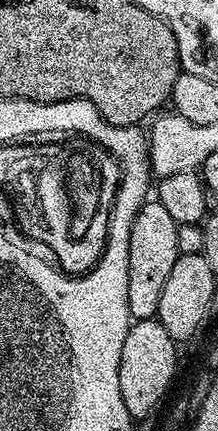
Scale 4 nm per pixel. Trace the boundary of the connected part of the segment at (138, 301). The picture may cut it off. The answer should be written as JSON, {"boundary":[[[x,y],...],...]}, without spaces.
{"boundary":[[[149,200],[134,216],[134,228],[130,228],[130,284],[128,285],[128,307],[133,319],[155,318],[158,312],[158,296],[174,268],[174,260],[180,257],[177,222],[158,200]]]}

